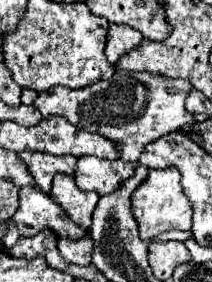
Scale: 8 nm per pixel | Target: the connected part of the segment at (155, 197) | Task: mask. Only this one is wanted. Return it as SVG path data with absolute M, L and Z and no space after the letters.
M174 166L164 170L148 170L146 180L132 194L132 212L138 222L140 238L152 242L154 236L166 230L190 230L192 228L192 202L184 194L180 184L180 172Z

